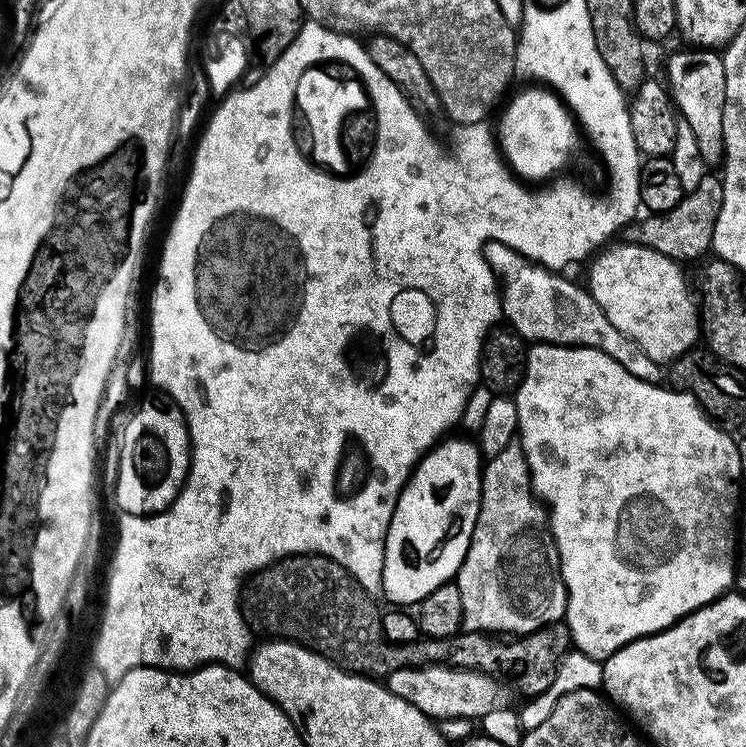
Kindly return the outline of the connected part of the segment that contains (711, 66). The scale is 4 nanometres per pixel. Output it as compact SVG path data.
M693 47L688 52L676 52L668 60L666 87L679 119L685 120L698 138L698 150L702 152L705 165L719 165L724 159L722 138L722 114L724 113L724 91L726 74L724 57L719 51Z

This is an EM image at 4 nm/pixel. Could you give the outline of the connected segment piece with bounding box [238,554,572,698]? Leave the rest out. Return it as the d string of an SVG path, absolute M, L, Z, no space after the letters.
M288 554L283 560L271 561L255 579L245 579L238 599L244 621L257 633L268 632L264 634L301 644L344 671L369 678L387 678L394 670L403 668L444 664L447 668L483 672L493 678L508 676L509 682L525 698L539 698L554 682L560 663L572 644L572 635L563 622L511 638L461 630L450 638L424 636L413 644L391 644L384 637L380 621L382 612L376 609L377 601L372 595L362 590L357 580L338 562L315 554Z

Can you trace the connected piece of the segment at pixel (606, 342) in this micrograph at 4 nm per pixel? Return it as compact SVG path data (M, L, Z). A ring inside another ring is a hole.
M488 241L484 245L484 257L498 277L503 319L521 340L532 344L561 344L567 348L593 348L614 358L614 362L630 370L634 378L653 382L661 379L661 365L652 360L642 346L622 334L622 330L618 330L610 318L606 318L587 287L580 285L579 288L559 271L544 268L540 264L521 262L520 253L502 242ZM518 262L520 265L516 268Z

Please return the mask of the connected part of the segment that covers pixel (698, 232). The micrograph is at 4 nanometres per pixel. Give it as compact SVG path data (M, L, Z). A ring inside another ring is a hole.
M706 174L694 190L684 193L682 202L674 210L654 212L637 219L623 229L622 236L629 244L641 244L655 252L661 252L677 262L696 260L699 256L709 255L714 238L714 222L722 210L722 190L724 181L719 175Z

